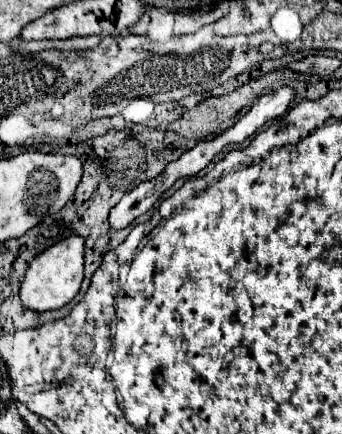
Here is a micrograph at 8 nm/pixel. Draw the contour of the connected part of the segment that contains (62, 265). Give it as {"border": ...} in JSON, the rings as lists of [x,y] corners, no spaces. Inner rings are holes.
{"border":[[[75,234],[65,240],[59,240],[57,244],[49,246],[39,256],[35,256],[21,282],[23,306],[35,312],[45,312],[61,308],[67,302],[71,302],[83,282],[83,256],[85,256],[85,240]]]}

